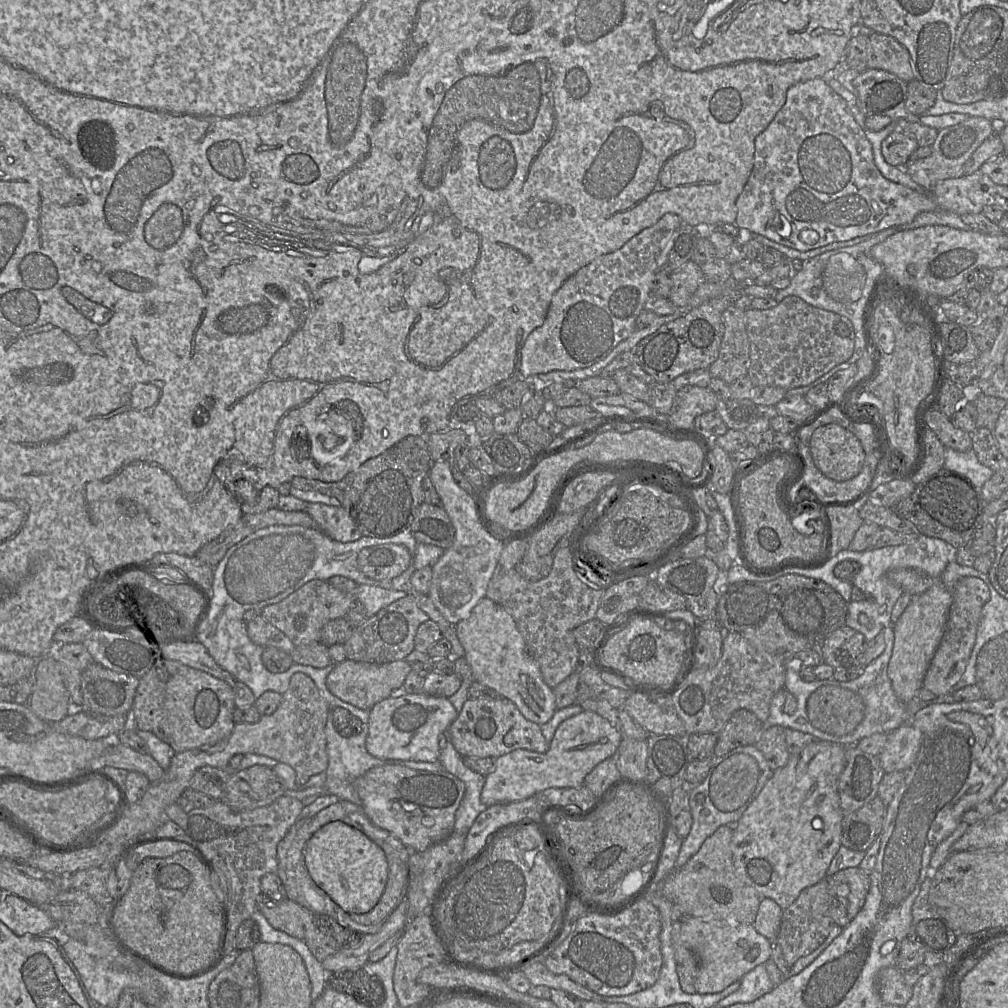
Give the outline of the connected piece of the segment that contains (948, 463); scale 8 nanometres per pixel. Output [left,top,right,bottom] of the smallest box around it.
[944,447,994,489]

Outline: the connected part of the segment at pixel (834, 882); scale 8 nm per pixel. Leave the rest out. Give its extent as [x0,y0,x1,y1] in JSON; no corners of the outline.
[829,866,870,928]

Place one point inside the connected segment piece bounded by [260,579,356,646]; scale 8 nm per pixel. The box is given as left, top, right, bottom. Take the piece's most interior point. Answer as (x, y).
(301, 616)

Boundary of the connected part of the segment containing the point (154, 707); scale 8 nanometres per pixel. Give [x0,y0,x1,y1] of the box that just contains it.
[131,659,236,753]

